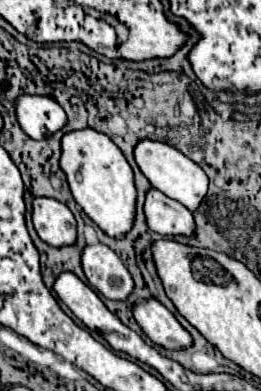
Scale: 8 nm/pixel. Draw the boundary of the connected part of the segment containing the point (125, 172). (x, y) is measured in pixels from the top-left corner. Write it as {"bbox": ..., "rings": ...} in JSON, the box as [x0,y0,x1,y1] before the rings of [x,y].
{"bbox":[60,128,136,236],"rings":[[[94,128],[66,132],[60,140],[60,168],[66,174],[74,200],[92,222],[96,222],[108,236],[124,236],[130,230],[136,204],[134,174],[110,136]]]}

